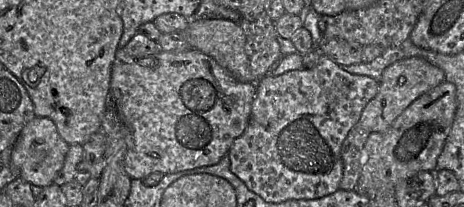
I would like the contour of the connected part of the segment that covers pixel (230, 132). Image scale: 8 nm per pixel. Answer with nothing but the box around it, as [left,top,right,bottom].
[109,49,257,180]

